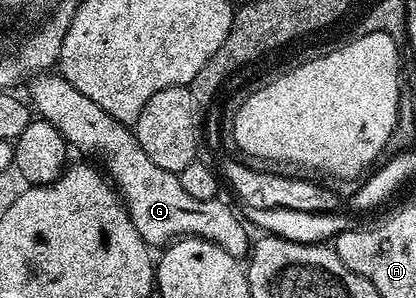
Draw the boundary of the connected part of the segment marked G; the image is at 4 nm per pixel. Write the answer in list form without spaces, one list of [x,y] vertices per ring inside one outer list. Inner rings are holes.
[[[49,71],[31,78],[27,82],[27,89],[31,108],[43,120],[49,121],[71,148],[73,145],[97,157],[92,159],[110,174],[110,180],[124,200],[134,227],[138,227],[138,235],[142,235],[149,247],[164,247],[182,237],[201,237],[222,247],[222,251],[237,259],[247,258],[250,236],[239,215],[230,206],[223,205],[223,200],[193,199],[182,187],[177,174],[158,167],[158,163],[154,163],[154,159],[142,151],[135,132],[129,126],[106,115],[106,111],[102,111],[102,107],[98,107],[98,103],[93,103],[87,95],[82,95],[74,83],[61,77],[59,72]]]

